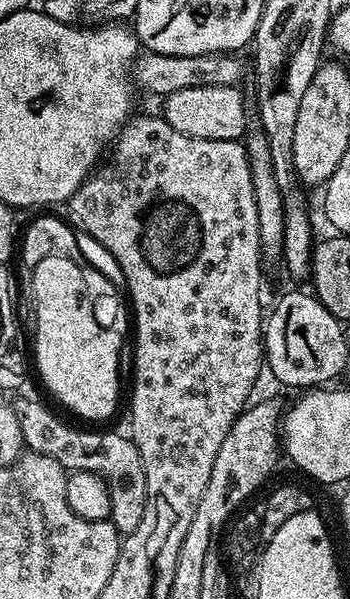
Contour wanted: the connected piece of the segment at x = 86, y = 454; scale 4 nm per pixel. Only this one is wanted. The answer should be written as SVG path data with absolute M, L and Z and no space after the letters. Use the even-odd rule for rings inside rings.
M23 399L17 403L21 433L30 450L53 457L69 473L88 471L99 475L107 483L111 494L110 523L126 537L141 525L141 517L145 513L147 486L145 485L145 469L143 458L137 445L126 434L118 435L115 431L78 431L67 423L62 423L43 403L34 403L31 399Z

